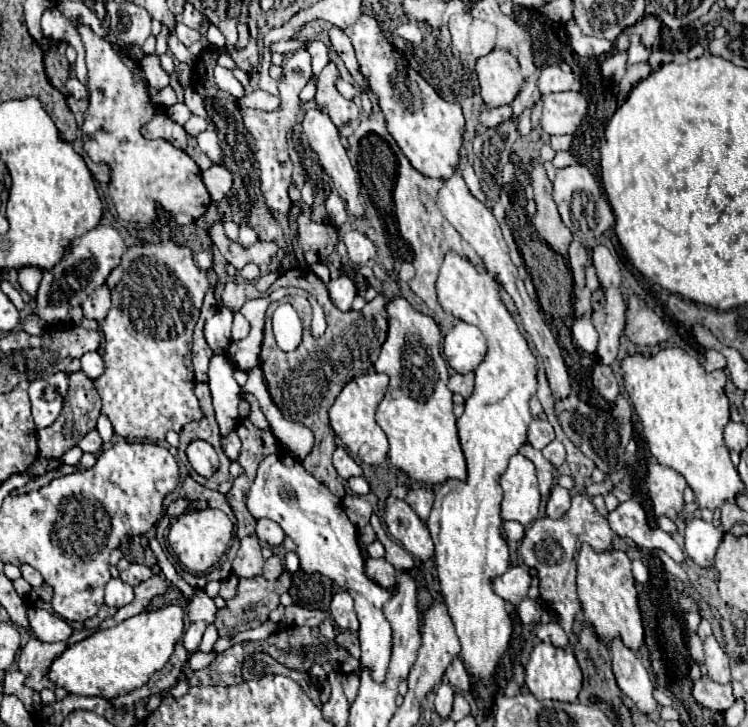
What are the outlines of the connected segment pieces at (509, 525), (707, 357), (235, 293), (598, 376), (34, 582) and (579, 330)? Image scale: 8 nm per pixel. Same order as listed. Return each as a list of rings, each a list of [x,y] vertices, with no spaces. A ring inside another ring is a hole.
[[[504,521],[504,535],[510,541],[520,541],[524,537],[524,527],[516,521]]]
[[[708,349],[704,351],[704,367],[708,371],[714,371],[714,369],[724,369],[727,366],[727,361],[724,359],[724,355],[720,351],[714,351],[714,349]]]
[[[228,283],[224,285],[222,294],[222,303],[225,307],[230,307],[232,311],[238,311],[238,307],[242,307],[244,301],[248,299],[258,299],[264,297],[264,293],[260,293],[252,283]]]
[[[598,363],[592,371],[592,383],[596,387],[596,391],[608,399],[608,401],[614,401],[616,395],[618,395],[618,383],[616,383],[616,377],[610,369],[610,365],[604,365],[604,363]]]
[[[22,565],[22,567],[20,567],[20,571],[22,571],[22,577],[24,577],[32,587],[40,587],[40,585],[44,583],[44,579],[42,579],[40,571],[36,571],[34,567],[30,567],[30,565]]]
[[[584,315],[582,319],[576,319],[572,325],[572,335],[574,341],[586,351],[586,353],[596,353],[598,351],[598,333],[590,321],[588,315]]]

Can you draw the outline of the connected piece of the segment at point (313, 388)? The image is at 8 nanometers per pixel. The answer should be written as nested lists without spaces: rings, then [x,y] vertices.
[[[296,267],[296,269],[282,273],[270,291],[284,287],[284,285],[300,287],[300,289],[308,291],[310,295],[314,295],[318,299],[318,303],[324,307],[328,329],[322,337],[314,337],[310,331],[310,319],[306,317],[302,321],[304,323],[302,345],[294,353],[286,353],[286,351],[278,349],[274,333],[272,333],[272,309],[276,305],[276,303],[272,303],[266,313],[266,329],[264,329],[264,341],[262,341],[262,351],[260,351],[260,367],[266,377],[268,393],[270,393],[272,401],[278,405],[278,409],[284,415],[290,413],[292,419],[296,417],[296,421],[304,423],[306,427],[310,427],[314,431],[314,437],[316,437],[314,449],[302,461],[302,465],[306,467],[306,471],[312,477],[322,481],[338,499],[344,499],[346,491],[338,479],[334,465],[332,465],[332,453],[336,449],[336,443],[334,443],[334,429],[330,427],[330,419],[328,419],[328,409],[334,403],[334,397],[342,391],[342,385],[346,385],[346,381],[350,381],[350,375],[358,377],[358,373],[366,373],[374,365],[374,361],[380,353],[380,347],[388,335],[388,313],[386,313],[388,297],[384,297],[384,293],[378,293],[376,301],[366,303],[366,307],[362,311],[342,313],[332,305],[326,285],[310,269]]]

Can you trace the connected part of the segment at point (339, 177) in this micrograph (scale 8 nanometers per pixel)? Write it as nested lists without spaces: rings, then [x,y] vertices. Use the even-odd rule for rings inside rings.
[[[314,107],[314,109],[308,109],[306,115],[304,115],[304,121],[302,121],[302,127],[304,127],[304,133],[310,141],[310,147],[316,151],[318,159],[320,159],[320,165],[324,167],[324,171],[332,177],[340,197],[346,201],[346,207],[348,207],[348,213],[354,215],[354,217],[360,217],[364,213],[362,205],[360,205],[360,199],[358,199],[358,189],[360,189],[360,177],[358,173],[354,171],[348,155],[346,155],[346,149],[342,147],[340,143],[340,133],[336,129],[336,125],[330,121],[330,117],[320,109],[320,107]]]

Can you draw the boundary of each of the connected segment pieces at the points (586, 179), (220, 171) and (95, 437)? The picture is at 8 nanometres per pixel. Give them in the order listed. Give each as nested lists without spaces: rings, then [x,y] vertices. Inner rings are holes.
[[[574,163],[566,169],[558,169],[558,175],[554,179],[552,197],[558,205],[558,213],[564,221],[564,225],[572,231],[572,235],[576,239],[582,239],[582,241],[590,243],[596,237],[600,237],[614,223],[614,213],[610,209],[608,199],[604,197],[598,181],[592,177],[592,173],[584,165]]]
[[[212,165],[208,171],[203,171],[202,181],[204,181],[214,205],[220,203],[222,197],[232,189],[232,173],[222,165]]]
[[[92,429],[92,431],[78,443],[78,447],[80,447],[82,451],[86,451],[86,453],[98,453],[98,451],[102,449],[102,439],[100,439],[98,431]]]

